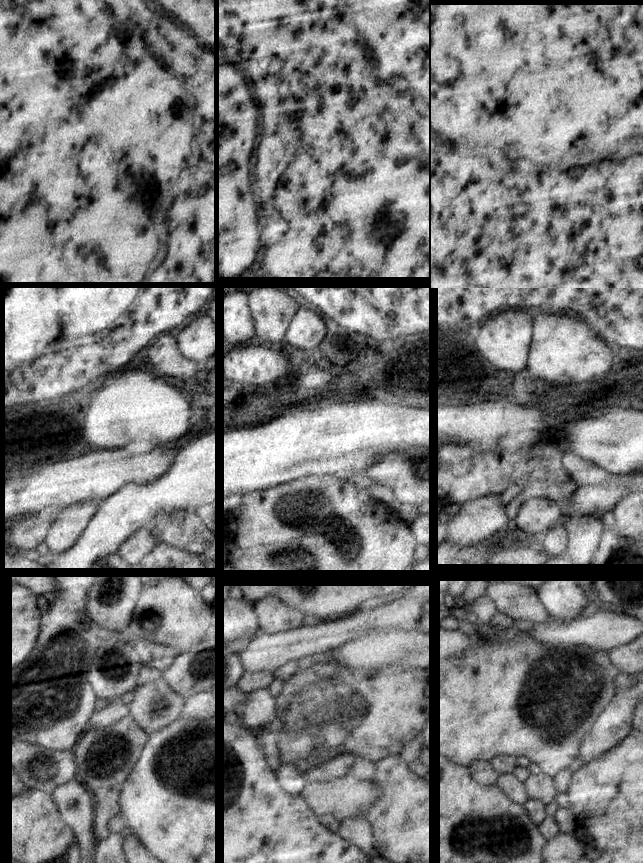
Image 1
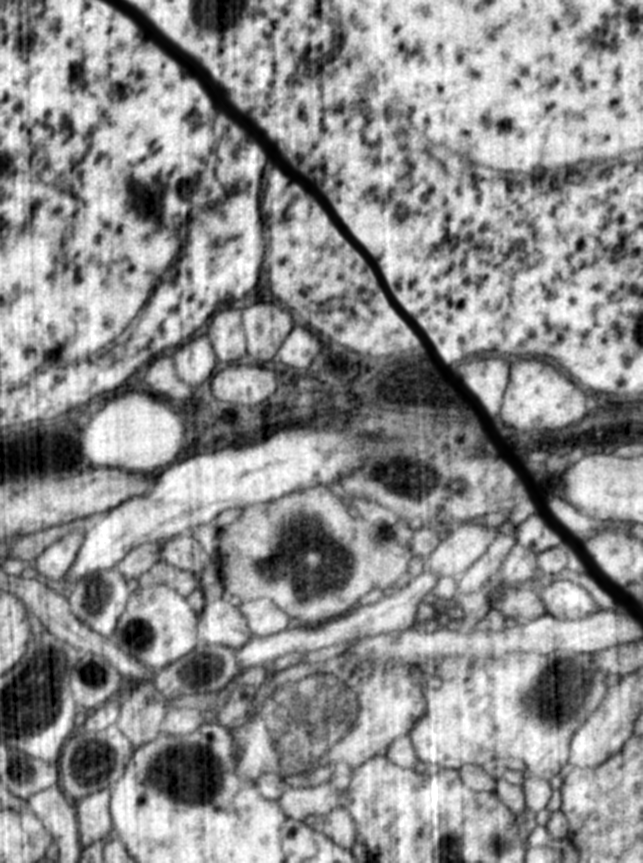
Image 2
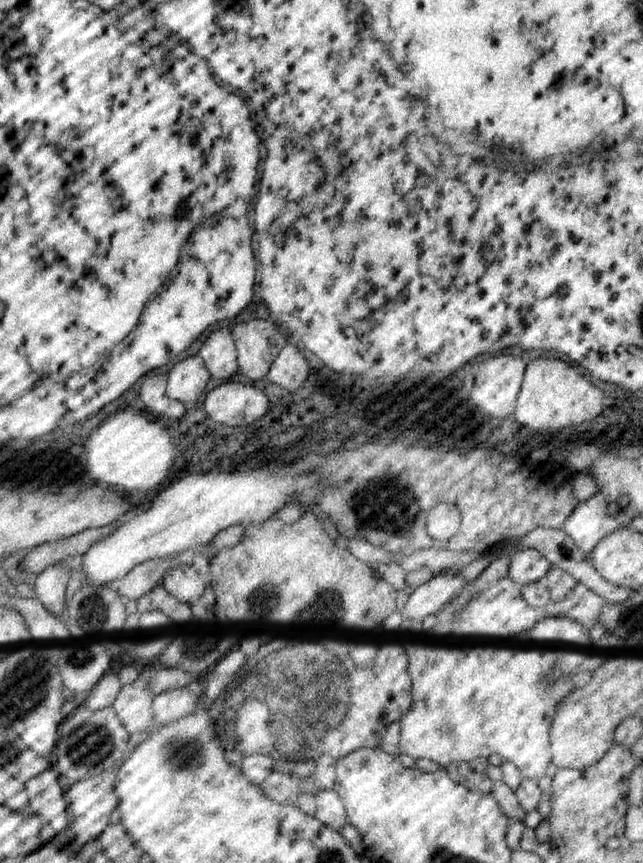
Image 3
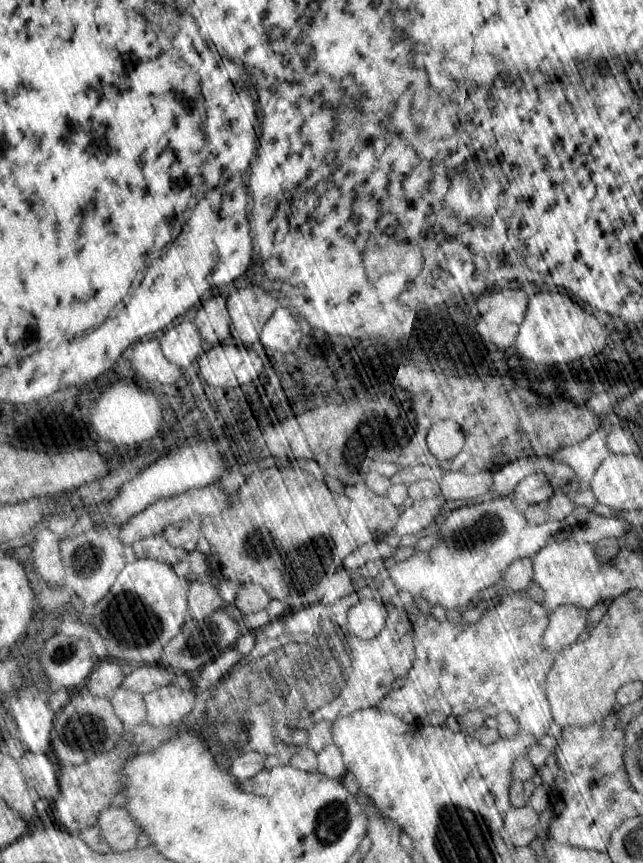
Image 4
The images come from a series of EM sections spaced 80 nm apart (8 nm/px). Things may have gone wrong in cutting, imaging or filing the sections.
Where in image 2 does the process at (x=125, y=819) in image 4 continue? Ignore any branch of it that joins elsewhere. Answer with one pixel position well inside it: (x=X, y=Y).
(x=119, y=860)

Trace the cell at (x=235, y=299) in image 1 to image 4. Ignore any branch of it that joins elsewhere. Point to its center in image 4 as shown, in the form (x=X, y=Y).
(x=210, y=320)

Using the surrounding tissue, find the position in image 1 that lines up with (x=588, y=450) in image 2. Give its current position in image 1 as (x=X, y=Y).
(x=614, y=404)

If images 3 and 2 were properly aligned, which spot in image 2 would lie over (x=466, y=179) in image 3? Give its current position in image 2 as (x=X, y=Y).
(x=457, y=182)

